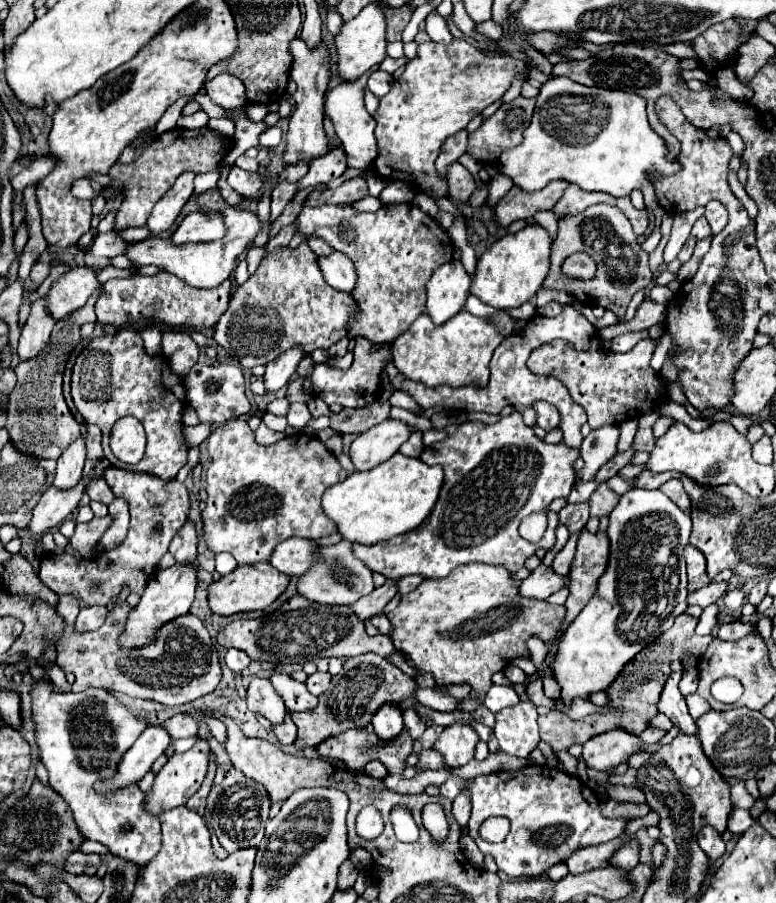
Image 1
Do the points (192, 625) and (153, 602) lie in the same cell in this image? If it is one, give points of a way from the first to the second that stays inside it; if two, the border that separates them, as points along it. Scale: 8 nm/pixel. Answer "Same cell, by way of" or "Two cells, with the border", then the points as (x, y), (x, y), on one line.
Two cells, with the border (131, 609), (126, 618), (124, 631), (118, 638), (118, 644), (125, 649), (140, 649), (155, 643), (158, 630), (165, 623), (189, 613)

